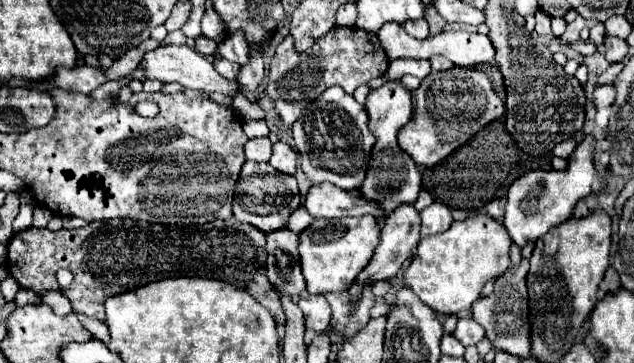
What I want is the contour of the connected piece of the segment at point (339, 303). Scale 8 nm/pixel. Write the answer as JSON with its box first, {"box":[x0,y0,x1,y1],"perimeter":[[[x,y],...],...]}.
{"box":[324,286,376,340],"perimeter":[[[364,286],[362,294],[360,294],[360,302],[356,302],[356,306],[352,306],[352,302],[348,302],[348,290],[324,294],[324,296],[332,308],[330,330],[340,334],[344,340],[352,338],[358,330],[362,330],[368,324],[370,310],[376,304],[372,286]]]}

